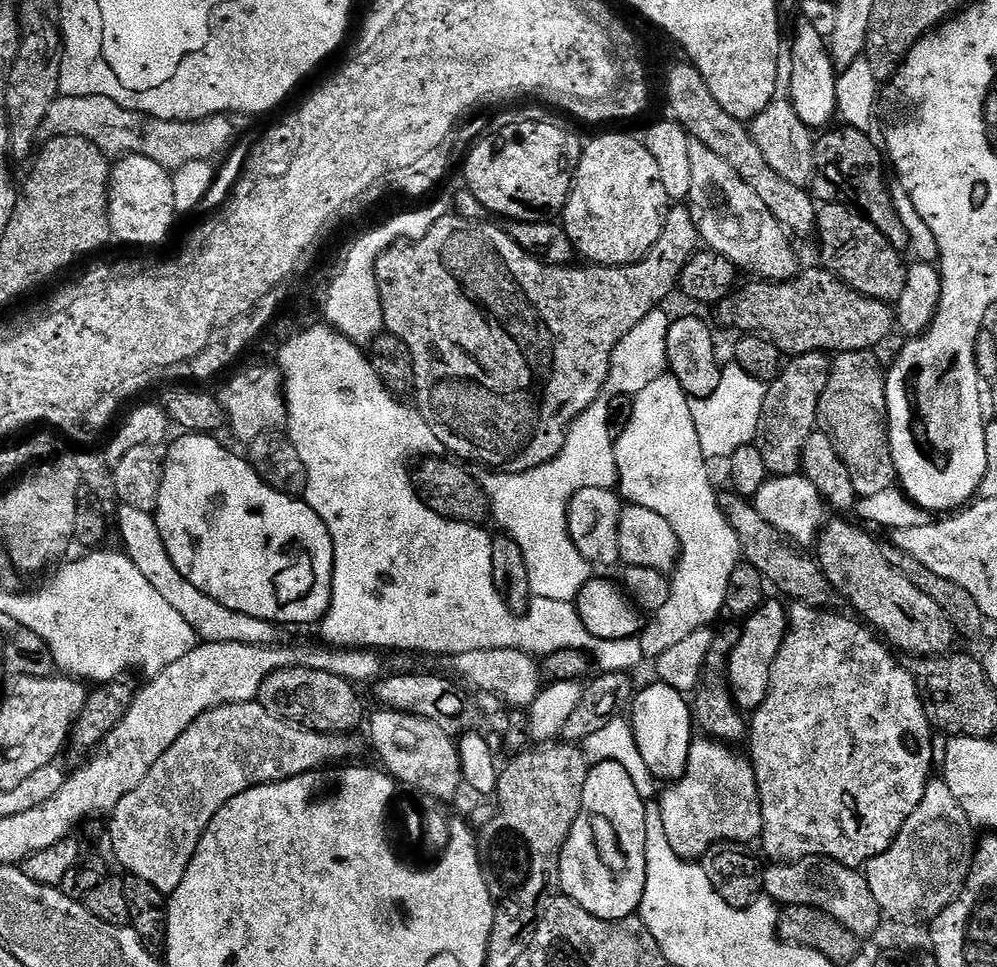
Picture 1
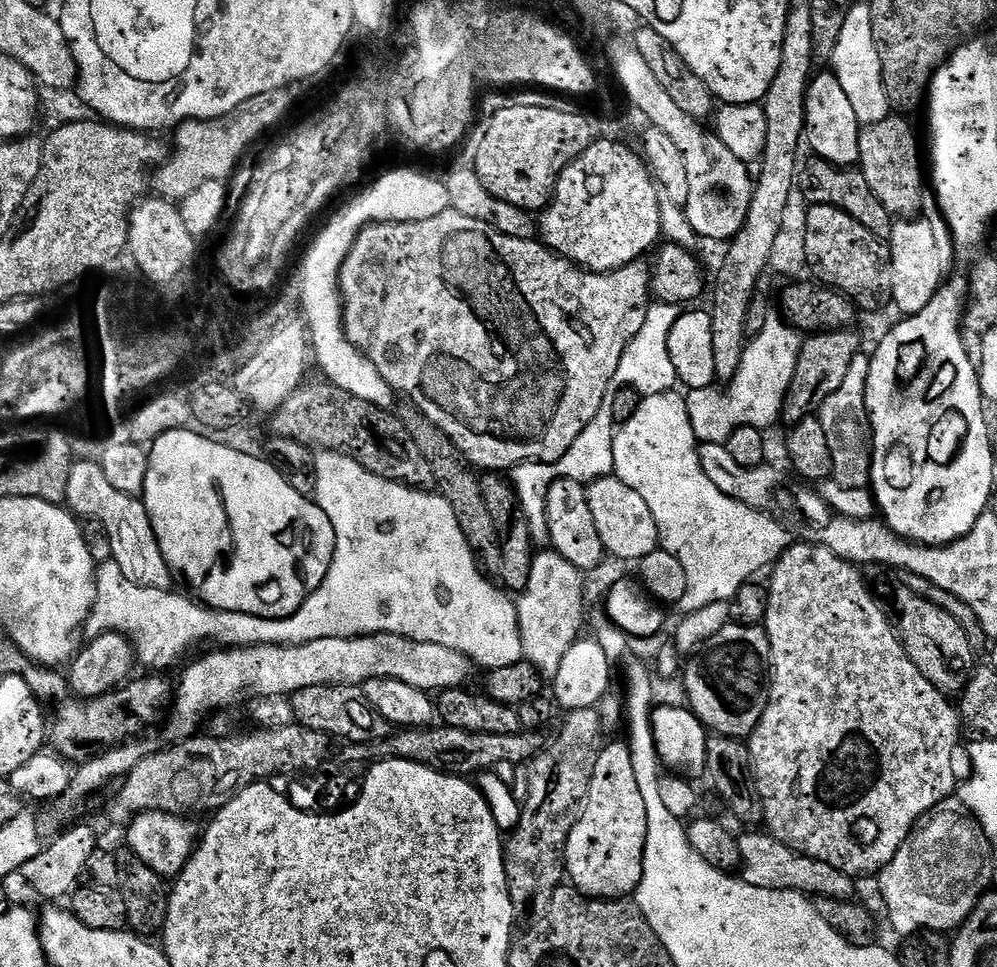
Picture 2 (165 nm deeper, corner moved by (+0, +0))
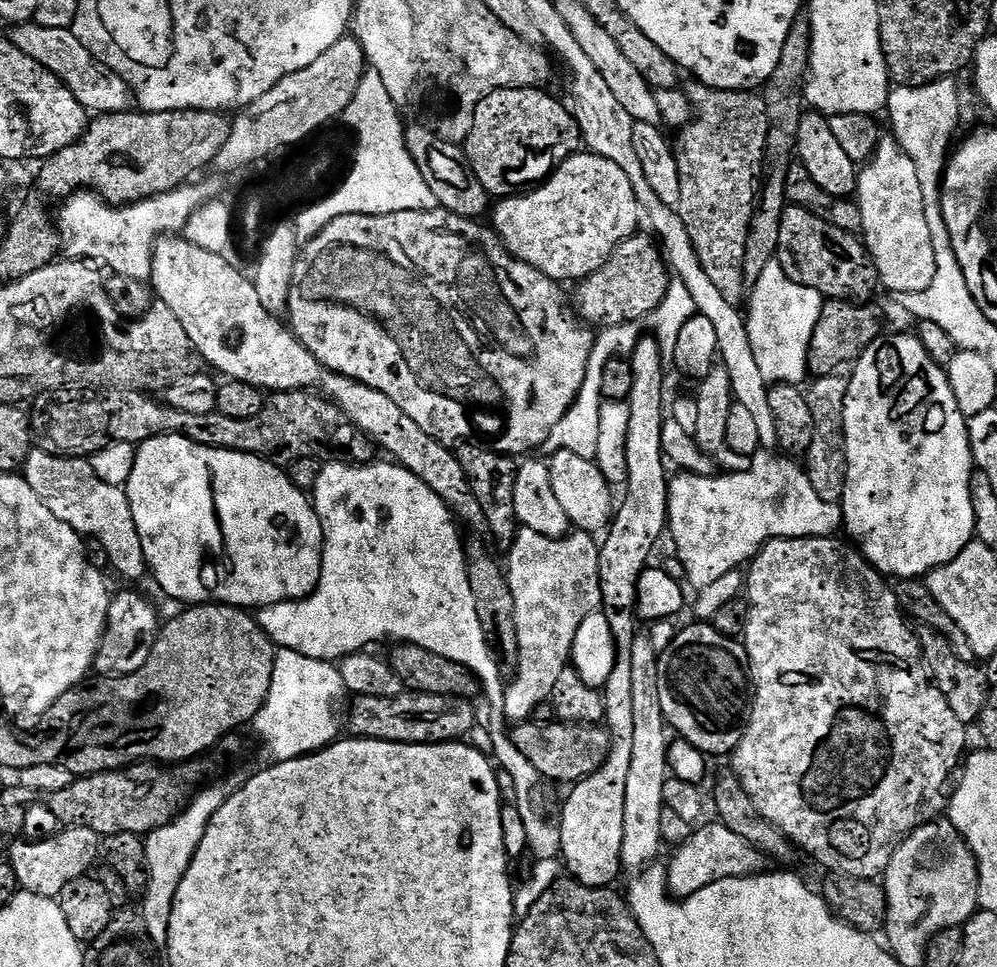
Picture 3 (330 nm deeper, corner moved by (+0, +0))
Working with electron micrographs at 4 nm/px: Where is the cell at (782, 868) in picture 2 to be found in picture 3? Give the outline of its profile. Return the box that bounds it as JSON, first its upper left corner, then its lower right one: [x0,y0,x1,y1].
[666,822,766,897]

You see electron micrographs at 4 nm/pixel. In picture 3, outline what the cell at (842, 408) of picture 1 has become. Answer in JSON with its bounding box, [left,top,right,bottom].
[806,374,849,504]

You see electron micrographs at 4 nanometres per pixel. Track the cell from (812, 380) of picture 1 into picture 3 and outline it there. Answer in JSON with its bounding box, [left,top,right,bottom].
[808,300,885,377]

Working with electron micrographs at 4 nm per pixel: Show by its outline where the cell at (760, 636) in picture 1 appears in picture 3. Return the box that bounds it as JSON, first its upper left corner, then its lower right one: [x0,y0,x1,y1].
[658,622,750,757]

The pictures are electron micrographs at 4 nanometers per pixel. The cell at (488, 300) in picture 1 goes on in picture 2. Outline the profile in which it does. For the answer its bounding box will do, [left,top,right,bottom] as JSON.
[340,207,652,474]

